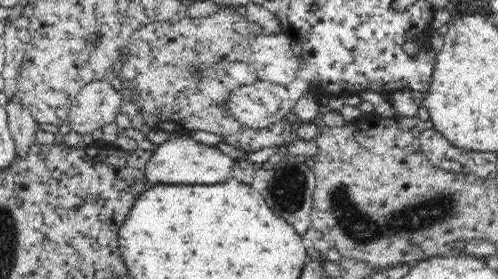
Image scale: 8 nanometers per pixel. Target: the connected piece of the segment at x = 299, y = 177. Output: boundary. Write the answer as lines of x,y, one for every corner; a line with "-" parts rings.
294,156
285,157
284,160
275,163
271,169
257,169
255,180
251,185
267,202
267,205
283,218
299,236
303,237
311,227
310,215
313,203
313,191
315,191
316,178
311,172
308,163
302,163

